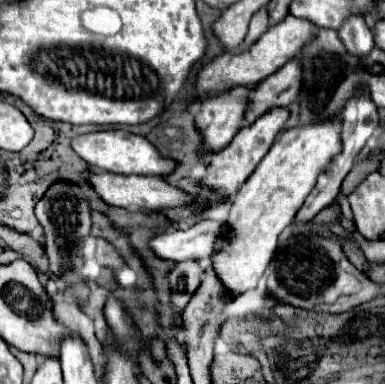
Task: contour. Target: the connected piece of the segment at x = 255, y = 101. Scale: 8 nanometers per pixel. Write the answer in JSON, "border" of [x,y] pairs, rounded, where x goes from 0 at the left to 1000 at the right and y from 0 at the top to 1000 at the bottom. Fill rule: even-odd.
{"border":[[[761,154],[740,164],[725,185],[714,185],[704,201],[683,206],[657,237],[652,253],[642,253],[647,279],[631,299],[631,326],[652,326],[673,294],[694,294],[694,284],[714,279],[745,279],[761,258],[771,258],[782,237],[782,185],[777,159]]]}

